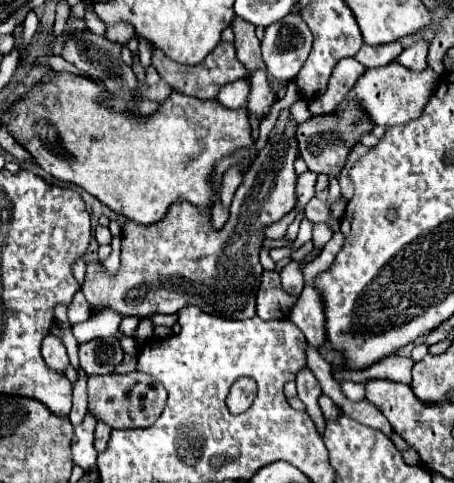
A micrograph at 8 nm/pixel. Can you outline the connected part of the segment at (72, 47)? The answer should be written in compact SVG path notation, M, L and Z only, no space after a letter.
M84 30L82 34L74 34L72 38L66 38L64 50L62 50L62 58L68 60L70 64L78 66L80 70L84 70L88 76L92 76L96 80L102 80L102 84L106 86L106 90L110 94L114 94L116 108L120 108L120 110L122 108L138 108L140 114L154 112L156 110L156 102L144 102L144 100L132 98L132 90L136 88L136 76L134 76L132 68L126 66L120 60L120 50L122 50L122 44L110 42L110 40L102 38L102 36L90 34L90 30Z

